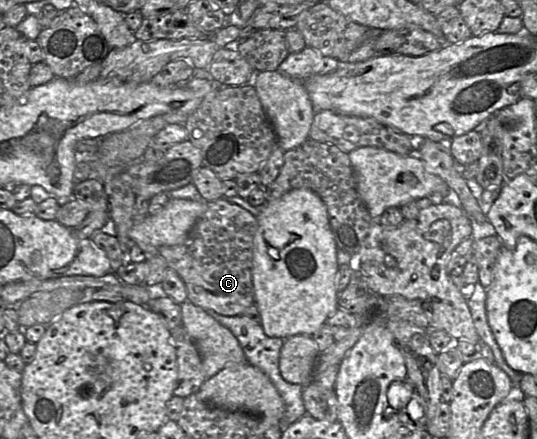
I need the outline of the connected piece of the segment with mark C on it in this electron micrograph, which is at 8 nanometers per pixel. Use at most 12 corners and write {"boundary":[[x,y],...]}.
{"boundary":[[222,197],[158,254],[187,301],[255,304],[256,216]]}

